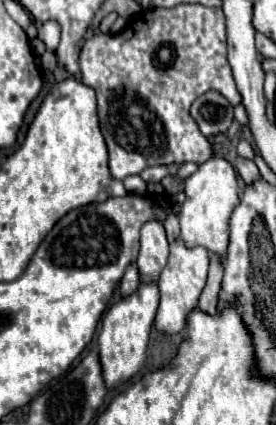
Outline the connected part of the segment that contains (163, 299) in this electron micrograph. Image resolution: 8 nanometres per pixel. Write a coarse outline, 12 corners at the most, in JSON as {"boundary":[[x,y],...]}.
{"boundary":[[170,245],[154,327],[184,331],[208,273],[208,251]]}

